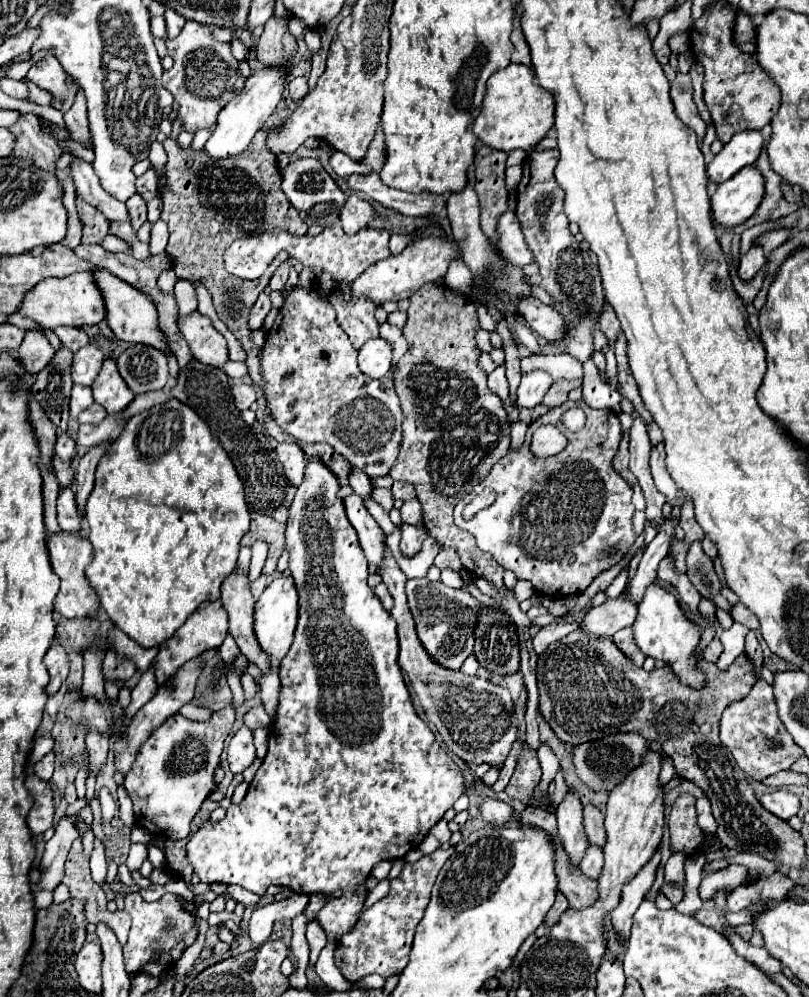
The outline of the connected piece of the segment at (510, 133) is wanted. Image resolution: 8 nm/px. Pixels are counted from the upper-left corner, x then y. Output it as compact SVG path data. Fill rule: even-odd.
M511 63L489 77L483 107L473 123L473 133L491 149L501 149L505 153L513 149L529 151L553 127L553 111L553 95L537 85L533 71L527 65Z

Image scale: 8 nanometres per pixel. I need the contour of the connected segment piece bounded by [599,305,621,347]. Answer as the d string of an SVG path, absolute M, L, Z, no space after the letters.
M605 305L605 313L601 313L601 321L599 321L599 325L601 325L601 331L607 335L609 347L613 347L615 341L617 341L619 331L621 331L621 327L619 327L617 315L613 313L613 307L611 307L611 305Z

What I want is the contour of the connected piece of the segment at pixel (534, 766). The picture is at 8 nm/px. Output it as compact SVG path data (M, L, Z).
M523 747L521 755L517 759L515 773L513 773L505 793L511 799L519 799L521 803L529 805L529 801L533 801L533 795L529 799L527 793L535 793L539 783L541 783L541 767L539 767L539 761L537 761L537 753L529 747Z

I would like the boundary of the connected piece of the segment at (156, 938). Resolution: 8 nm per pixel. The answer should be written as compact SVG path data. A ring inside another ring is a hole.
M131 893L125 897L123 911L127 911L131 915L129 939L123 947L129 979L135 981L135 977L143 973L147 977L165 981L167 965L175 963L175 959L171 957L171 949L183 939L183 933L189 933L191 927L195 925L193 915L183 909L183 905L177 901L177 895L173 895L173 893L167 893L159 901L153 901L153 903L147 903L139 893ZM169 923L173 923L173 925L167 929Z

